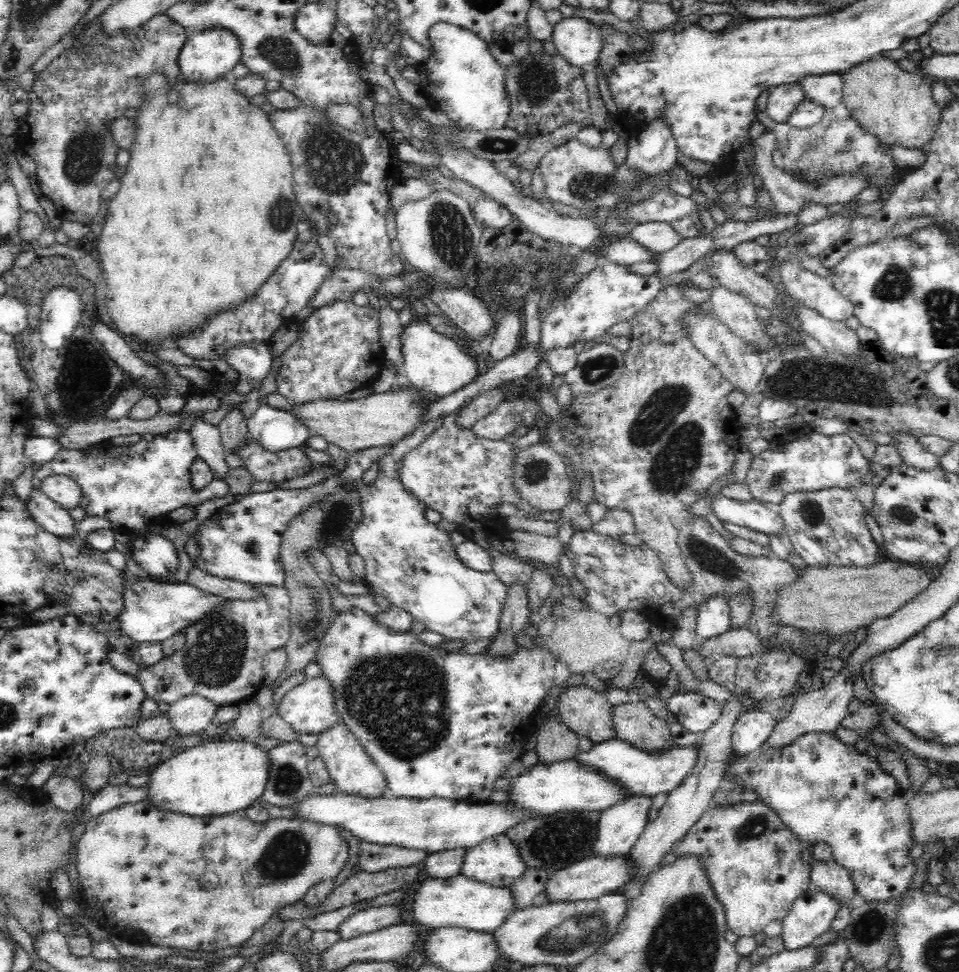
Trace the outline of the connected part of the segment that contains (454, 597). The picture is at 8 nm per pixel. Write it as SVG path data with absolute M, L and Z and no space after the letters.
M438 416L422 423L412 434L392 445L390 452L380 458L376 482L372 486L360 487L359 490L364 517L358 528L353 530L351 550L366 563L364 583L371 594L379 594L392 606L410 613L412 620L422 622L426 630L438 632L444 642L450 640L466 646L483 638L492 640L498 634L500 617L508 594L507 587L492 572L478 572L459 560L454 546L448 540L449 534L427 522L424 517L426 505L403 487L398 471L403 456L440 427L443 420L444 416Z

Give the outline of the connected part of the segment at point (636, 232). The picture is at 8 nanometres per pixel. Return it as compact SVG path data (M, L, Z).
M661 222L635 224L628 232L628 237L632 237L650 252L658 254L674 248L674 245L681 240L680 235L674 231L670 223Z

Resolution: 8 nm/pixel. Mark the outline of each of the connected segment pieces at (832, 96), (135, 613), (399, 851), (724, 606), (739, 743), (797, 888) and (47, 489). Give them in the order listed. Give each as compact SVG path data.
M828 73L827 75L811 75L797 81L803 90L804 97L820 104L824 110L834 109L844 94L842 73Z
M153 578L134 580L134 582L128 582L124 590L124 608L117 620L121 631L128 639L132 638L140 643L161 643L188 628L189 625L206 618L213 610L220 610L222 600L224 599L206 593L189 583L169 583Z
M360 840L360 860L357 864L360 864L364 871L375 873L389 868L420 865L428 855L428 851L377 845Z
M710 598L699 606L694 628L697 638L712 638L724 634L728 628L730 628L730 609L727 600Z
M762 708L749 709L732 726L733 752L736 755L756 754L772 734L776 723L777 719Z
M757 799L708 809L674 846L673 854L702 857L707 879L723 905L728 930L739 937L754 936L772 920L780 922L797 897L812 887L811 870L802 861L800 843L780 817Z
M68 475L48 476L41 482L41 491L68 512L81 506L81 486Z

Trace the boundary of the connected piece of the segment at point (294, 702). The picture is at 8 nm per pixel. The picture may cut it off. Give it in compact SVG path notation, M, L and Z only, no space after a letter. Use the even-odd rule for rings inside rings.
M325 676L308 678L296 685L281 699L276 706L276 712L300 735L319 735L322 731L340 722L334 706L333 686Z

